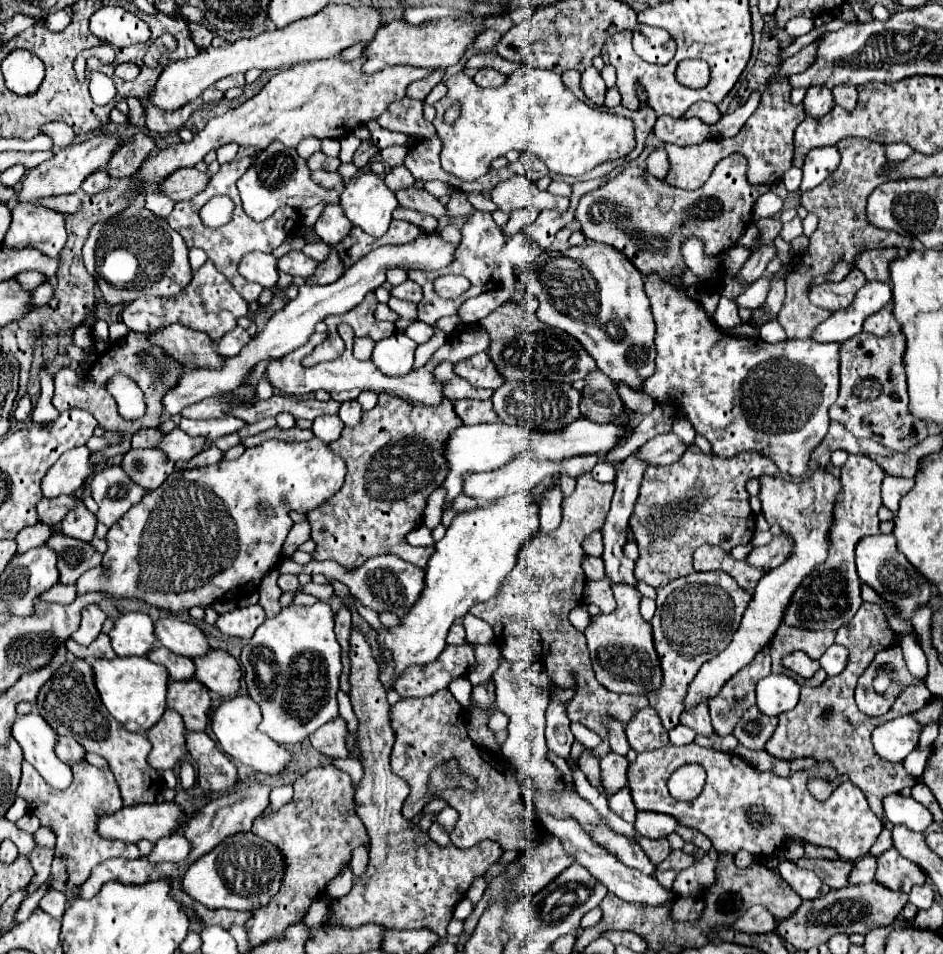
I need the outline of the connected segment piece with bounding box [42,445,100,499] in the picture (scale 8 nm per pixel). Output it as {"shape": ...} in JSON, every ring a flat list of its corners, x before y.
{"shape":[[86,445,64,453,62,461,58,461,58,465,54,465,54,469,50,469,50,473,46,473,46,477,42,479,44,497,50,499,80,489,80,485,84,485,86,479,90,479,100,467,92,461,92,455,94,451]]}

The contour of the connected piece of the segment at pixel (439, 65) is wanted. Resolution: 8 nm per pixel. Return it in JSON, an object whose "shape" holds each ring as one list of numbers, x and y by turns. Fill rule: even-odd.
{"shape":[[466,17,462,19,436,19,426,21,422,25,410,25,408,21,392,21,388,25,382,25,378,29,374,41,370,41,364,49,364,65,362,73,372,75,380,69,394,67,394,65,414,65,414,67,428,67,428,69,446,69,450,65,456,65,460,57,464,55,466,47,474,41,474,37,482,31,482,27,472,29,470,21]]}

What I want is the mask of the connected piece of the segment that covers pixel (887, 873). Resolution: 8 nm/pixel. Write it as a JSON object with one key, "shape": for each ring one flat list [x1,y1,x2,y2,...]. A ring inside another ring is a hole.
{"shape":[[888,849,878,857,876,881,882,881,888,889,908,893,914,885,924,885,926,879,926,871,922,871,914,861,904,859,896,849]]}

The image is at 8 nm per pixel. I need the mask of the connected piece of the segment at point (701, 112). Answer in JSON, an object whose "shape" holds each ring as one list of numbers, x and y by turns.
{"shape":[[698,101,698,103,690,105,688,111,684,113,684,117,698,117,698,119,702,119,706,125,712,125,712,123,716,123,716,121,722,117,722,113,718,111,716,105,710,105,710,103,706,103,706,101]]}

